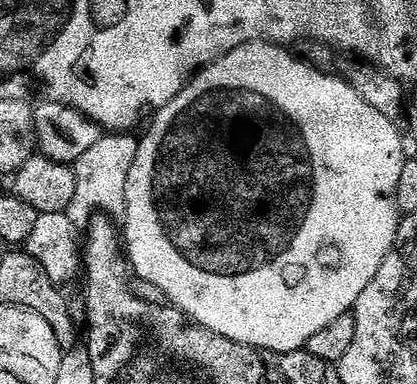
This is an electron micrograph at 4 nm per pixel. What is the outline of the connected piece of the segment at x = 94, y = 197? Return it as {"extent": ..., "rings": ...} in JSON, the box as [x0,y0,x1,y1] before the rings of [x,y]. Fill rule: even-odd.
{"extent":[65,132,137,227],"rings":[[[113,132],[98,137],[95,144],[87,148],[73,164],[75,192],[65,211],[66,218],[74,227],[86,227],[95,213],[117,216],[125,210],[127,171],[137,151],[137,138],[129,132]]]}

